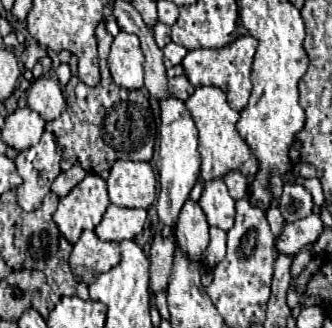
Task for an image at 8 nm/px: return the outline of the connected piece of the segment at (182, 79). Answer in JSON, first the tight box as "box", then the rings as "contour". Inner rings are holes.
{"box":[168,76,194,100],"contour":[[[178,76],[178,78],[168,80],[168,92],[180,100],[188,100],[194,92],[194,86],[188,82],[186,76]]]}

